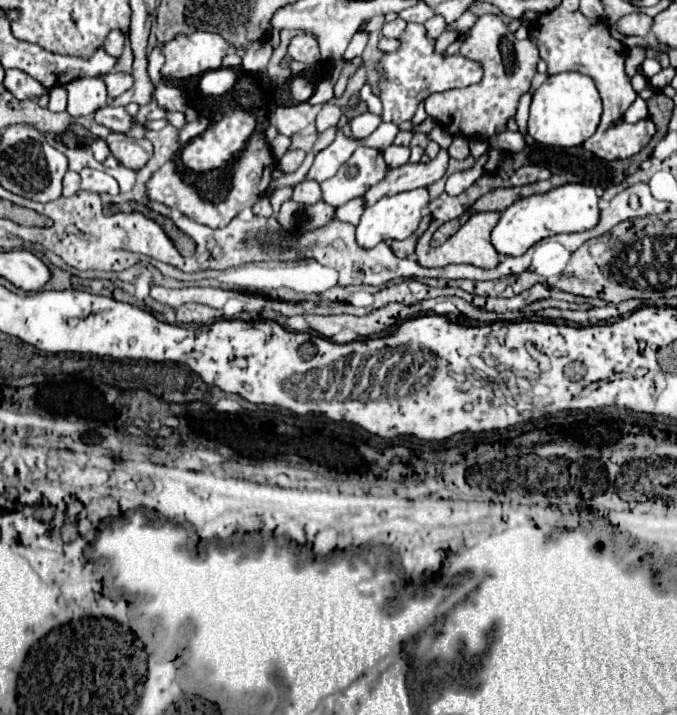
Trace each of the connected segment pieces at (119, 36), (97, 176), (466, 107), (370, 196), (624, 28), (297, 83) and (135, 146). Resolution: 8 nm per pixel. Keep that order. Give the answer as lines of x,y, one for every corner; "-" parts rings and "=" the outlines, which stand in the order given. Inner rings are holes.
112,30
108,34
108,38
104,40
102,48
110,54
110,56
120,56
122,54
122,48
124,48
124,42
126,42
126,36
120,32
120,30
=
84,168
80,172
82,184
80,188
86,192
96,192
96,194
118,194
118,182
108,176
106,172
100,170
92,170
92,168
=
484,14
476,20
476,24
468,32
464,32
464,40
458,54
468,60
480,62
484,66
484,78
478,84
470,84
466,88
454,88
430,94
426,100
426,112
450,136
464,136
468,140
490,140
492,136
508,130
506,122
514,118
520,96
528,92
530,80
540,60
538,48
528,38
518,40
504,26
500,16
-
504,38
506,38
506,50
502,44
=
440,150
438,156
434,160
430,160
430,164
404,164
400,168
388,170
388,174
384,176
384,180
380,180
376,186
368,188
364,198
366,206
376,204
380,198
384,196
394,196
400,192
408,192
408,190
416,190
416,188
426,188
432,182
440,180
446,172
448,166
448,150
=
628,14
616,22
616,28
620,34
636,34
646,36
650,32
652,18
646,14
=
294,76
290,80
290,92
292,92
296,102
304,102
304,100
308,100
312,96
314,82
310,78
304,78
304,76
=
110,132
106,138
106,144
108,144
110,152
114,154
114,158
122,166
132,168
132,170
142,168
152,154
152,148
146,142
140,144
138,140
130,138
126,134
120,134
120,132

